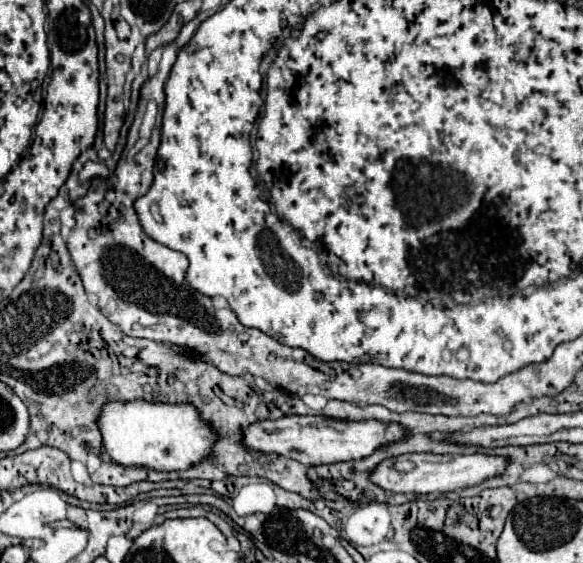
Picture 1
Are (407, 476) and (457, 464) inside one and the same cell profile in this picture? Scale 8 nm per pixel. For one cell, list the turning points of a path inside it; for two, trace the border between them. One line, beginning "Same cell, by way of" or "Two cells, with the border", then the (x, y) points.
Same cell, by way of (432, 468)

